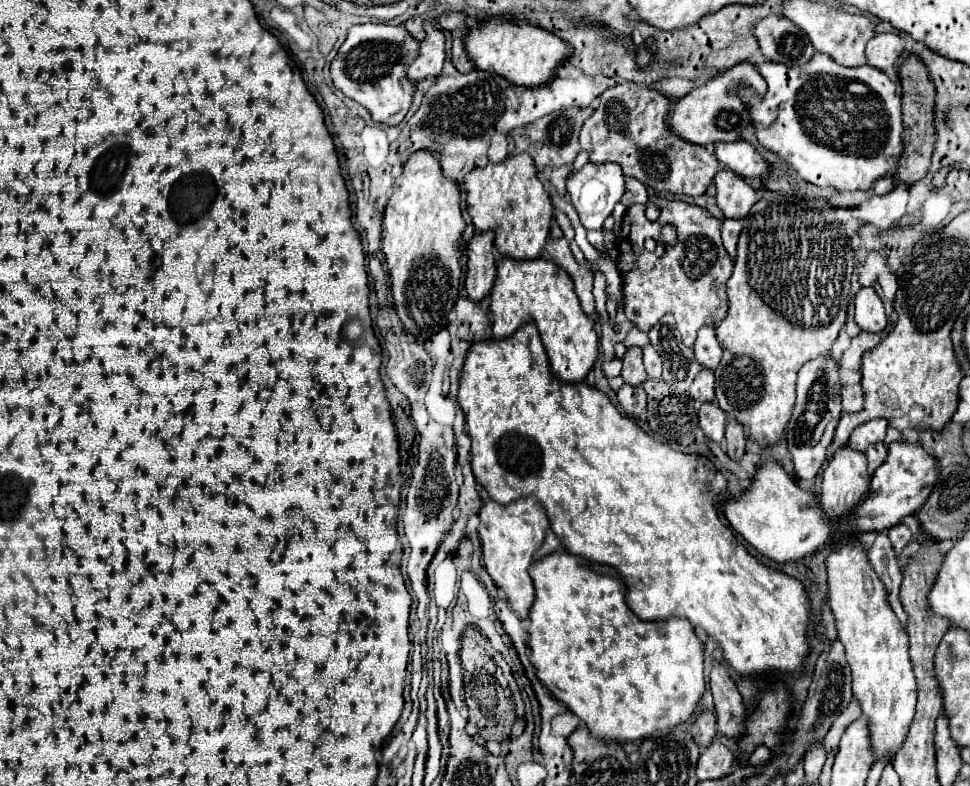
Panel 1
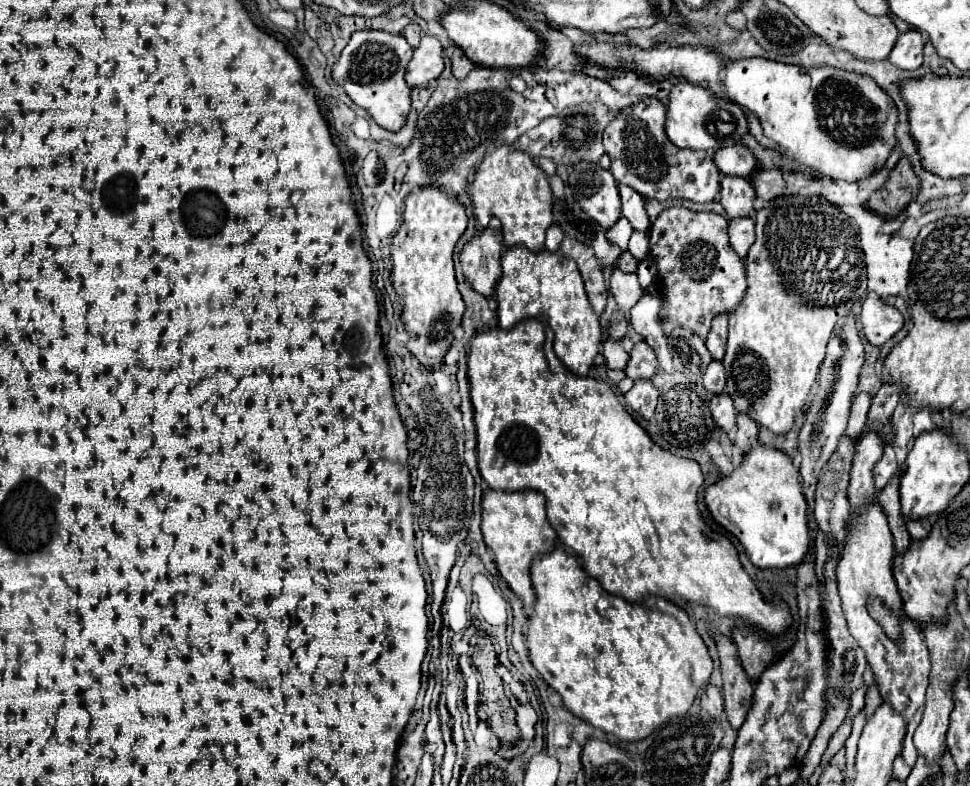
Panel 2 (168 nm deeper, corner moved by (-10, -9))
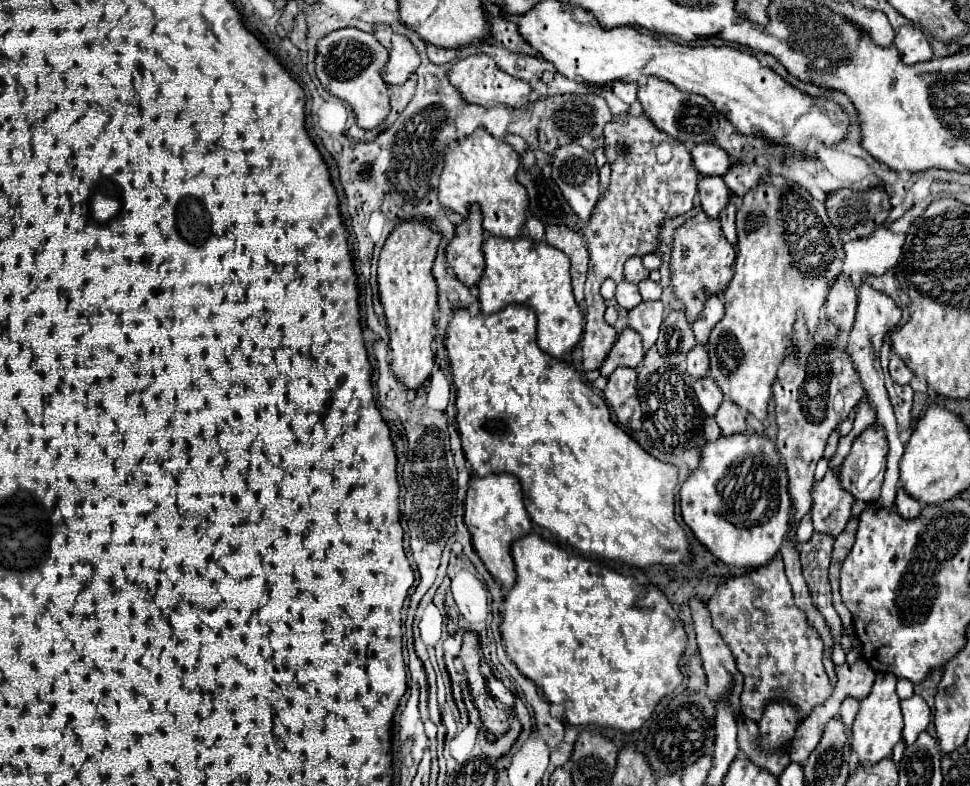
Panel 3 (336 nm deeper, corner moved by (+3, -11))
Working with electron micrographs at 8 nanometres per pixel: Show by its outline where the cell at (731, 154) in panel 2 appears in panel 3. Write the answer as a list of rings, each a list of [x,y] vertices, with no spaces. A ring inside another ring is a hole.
[[[698,144],[692,150],[692,160],[702,176],[724,176],[730,168],[730,158],[716,144]]]

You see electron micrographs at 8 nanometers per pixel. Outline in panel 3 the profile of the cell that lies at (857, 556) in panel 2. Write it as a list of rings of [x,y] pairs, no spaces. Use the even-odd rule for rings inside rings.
[[[898,678],[896,692],[898,692],[898,698],[900,698],[900,700],[910,698],[910,696],[914,694],[914,682],[912,682],[912,680],[906,680],[906,678]]]

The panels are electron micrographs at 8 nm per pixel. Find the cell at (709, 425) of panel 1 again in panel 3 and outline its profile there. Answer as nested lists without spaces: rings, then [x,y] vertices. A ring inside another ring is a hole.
[[[706,376],[702,380],[694,380],[694,392],[698,396],[702,410],[708,416],[716,416],[716,410],[720,408],[724,396],[722,396],[720,388],[714,384],[714,380],[710,380],[710,376]]]

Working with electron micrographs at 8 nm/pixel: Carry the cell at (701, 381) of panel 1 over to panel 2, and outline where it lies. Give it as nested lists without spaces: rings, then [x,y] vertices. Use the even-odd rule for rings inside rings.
[[[713,360],[707,366],[707,370],[703,374],[703,386],[713,394],[723,392],[723,388],[725,388],[725,370],[723,370],[723,364],[719,360]]]

